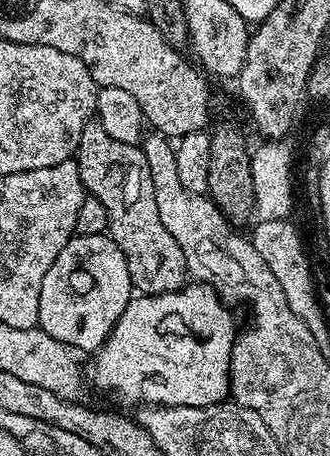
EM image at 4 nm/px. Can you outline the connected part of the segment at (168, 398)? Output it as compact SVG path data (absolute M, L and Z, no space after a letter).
M188 282L177 292L166 292L156 296L136 295L125 306L121 318L117 318L113 330L107 335L107 341L93 353L92 360L95 361L91 364L91 376L89 372L90 383L92 380L101 391L112 392L113 395L120 396L123 400L132 400L135 406L176 408L177 406L209 406L210 404L226 401L231 391L231 351L235 345L235 337L237 335L235 320L231 317L231 312L226 307L230 308L221 299L219 293L210 284L202 282Z

